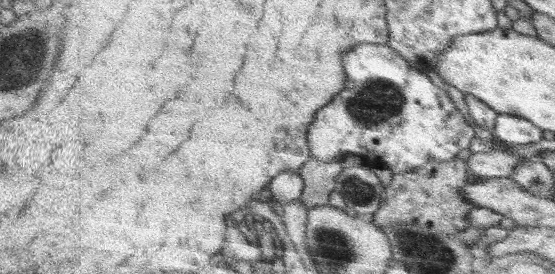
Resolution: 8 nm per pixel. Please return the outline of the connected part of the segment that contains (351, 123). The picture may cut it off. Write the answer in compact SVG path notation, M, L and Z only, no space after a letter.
M390 44L358 45L346 55L346 69L350 79L345 91L334 98L334 103L323 107L310 126L309 143L315 159L332 162L342 161L348 154L372 156L380 159L394 174L403 174L433 161L454 160L477 137L476 129L458 110L449 93L436 87L426 73L412 67Z

